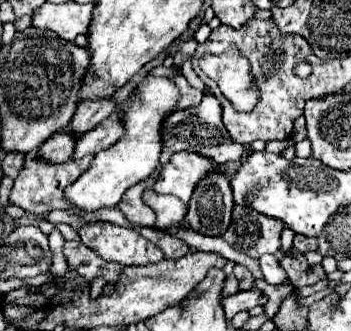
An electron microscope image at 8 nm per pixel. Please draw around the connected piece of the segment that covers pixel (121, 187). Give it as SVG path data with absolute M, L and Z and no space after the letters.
M147 75L129 95L127 99L127 107L123 111L123 127L125 127L125 135L121 137L121 141L117 141L113 147L101 151L95 155L95 159L91 161L91 167L73 183L65 189L65 197L77 205L79 209L83 209L85 213L91 211L99 211L103 207L115 207L121 199L121 195L145 181L149 175L153 175L159 167L159 155L161 155L161 125L163 119L167 115L171 115L177 107L177 99L179 99L179 89L177 85L171 83L171 79L167 77L153 77Z

